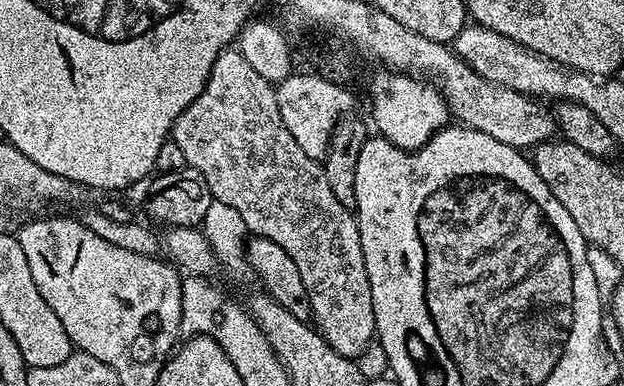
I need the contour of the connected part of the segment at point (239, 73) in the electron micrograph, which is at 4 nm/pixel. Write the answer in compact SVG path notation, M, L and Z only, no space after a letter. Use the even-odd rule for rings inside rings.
M238 50L223 52L213 62L211 76L207 80L207 85L201 90L199 97L179 115L177 122L172 126L170 139L175 140L177 146L181 146L181 154L185 154L187 167L196 168L205 178L205 182L209 182L212 200L220 200L225 202L225 206L233 206L233 210L237 210L237 214L241 214L248 233L269 238L269 242L277 242L277 246L281 246L281 250L285 250L285 254L289 254L289 258L293 258L293 262L297 262L297 270L301 273L301 282L305 282L305 294L309 298L311 320L314 327L325 338L325 342L329 342L329 346L333 350L337 350L337 354L359 358L359 355L370 344L373 344L377 336L371 287L365 270L365 258L361 250L359 222L353 215L352 209L341 206L341 202L337 202L333 189L329 187L329 182L325 178L322 163L309 158L309 154L304 154L301 151L301 146L297 146L297 141L293 139L293 134L289 134L289 130L285 130L285 122L281 122L281 110L277 110L277 94L273 85L265 82L265 78L261 78L261 74L257 74L257 70L253 70L253 66L249 66L249 62L245 62L245 58Z

